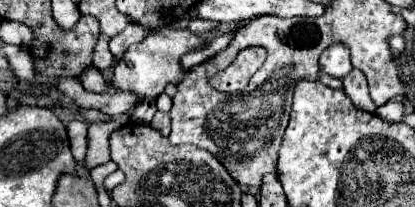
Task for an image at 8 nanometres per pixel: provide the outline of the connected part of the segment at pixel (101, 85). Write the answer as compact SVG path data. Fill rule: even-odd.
M85 67L79 75L79 81L83 83L83 87L87 89L87 91L93 91L93 93L113 93L115 89L111 87L111 81L107 81L105 79L105 75L101 73L101 71L97 71L95 67Z

